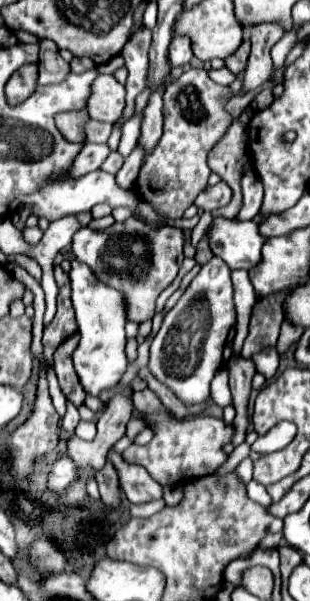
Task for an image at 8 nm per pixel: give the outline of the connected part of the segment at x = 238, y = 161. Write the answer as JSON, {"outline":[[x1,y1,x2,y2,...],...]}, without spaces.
{"outline":[[239,118,231,122,229,132,225,132,223,138,211,148,207,164,211,172,219,174,219,178,233,190,230,203,213,211,213,215,233,219,242,206,241,179,247,166,247,128,239,122]]}

